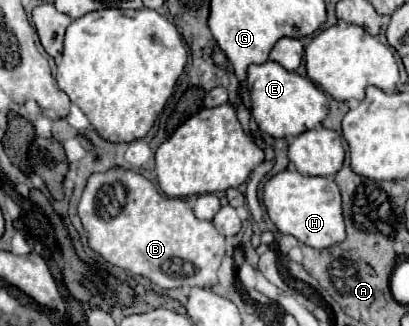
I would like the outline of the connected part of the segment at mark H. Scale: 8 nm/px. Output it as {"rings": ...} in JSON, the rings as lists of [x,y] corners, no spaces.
{"rings":[[[289,167],[273,175],[263,187],[263,205],[281,233],[293,235],[301,245],[325,249],[345,239],[341,195],[333,177],[305,177]]]}

